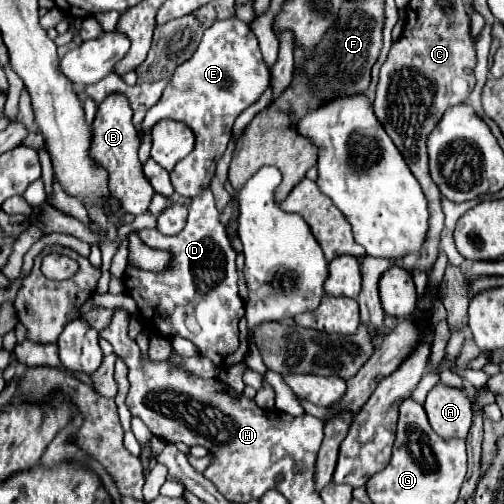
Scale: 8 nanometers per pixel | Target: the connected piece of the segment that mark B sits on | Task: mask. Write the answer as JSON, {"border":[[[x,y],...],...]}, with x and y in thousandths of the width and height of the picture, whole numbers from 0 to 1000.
{"border":[[[214,187],[210,198],[194,206],[190,234],[183,242],[183,294],[190,317],[214,337],[218,349],[218,381],[226,393],[242,397],[242,421],[282,425],[290,421],[306,377],[282,341],[282,325],[274,317],[278,270],[262,246],[262,214],[246,187]]]}

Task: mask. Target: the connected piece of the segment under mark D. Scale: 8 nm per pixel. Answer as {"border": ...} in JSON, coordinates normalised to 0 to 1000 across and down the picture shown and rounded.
{"border":[[[413,377],[381,397],[373,440],[357,464],[325,468],[313,456],[278,456],[274,464],[286,484],[341,508],[321,540],[250,532],[254,583],[270,595],[278,627],[329,671],[357,663],[377,675],[433,730],[472,722],[492,698],[484,599],[468,563],[468,500],[433,437],[421,381]]]}

